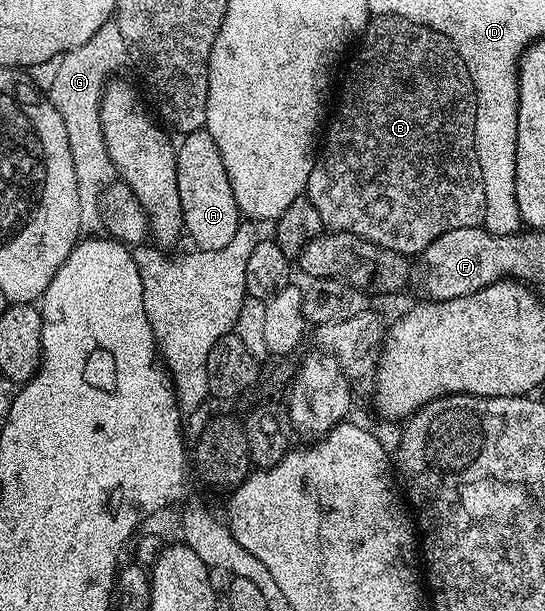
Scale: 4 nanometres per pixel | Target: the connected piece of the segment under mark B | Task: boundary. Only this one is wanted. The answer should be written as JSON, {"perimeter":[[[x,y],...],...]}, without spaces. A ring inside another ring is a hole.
{"perimeter":[[[372,16],[369,19],[368,27],[364,29],[364,35],[359,37],[358,45],[360,49],[356,52],[356,57],[352,60],[352,65],[348,68],[348,77],[344,80],[344,89],[340,92],[340,101],[336,104],[336,113],[331,113],[330,123],[326,128],[326,135],[322,140],[322,147],[319,149],[316,164],[312,168],[312,173],[308,179],[306,189],[306,199],[312,203],[314,210],[322,218],[325,229],[333,232],[349,232],[363,240],[374,242],[379,248],[389,248],[395,252],[412,258],[414,254],[422,254],[426,246],[442,234],[450,230],[459,228],[474,228],[484,223],[484,211],[486,210],[486,190],[480,181],[480,168],[476,165],[476,147],[474,146],[474,122],[476,121],[476,91],[472,85],[472,74],[468,71],[468,65],[462,62],[458,50],[452,45],[452,40],[446,34],[434,30],[428,24],[415,24],[401,16]],[[378,34],[384,36],[400,36],[400,48],[402,54],[398,60],[394,58],[394,72],[390,78],[390,60],[386,56],[386,46],[396,46],[398,40],[394,38],[376,38]]]}

